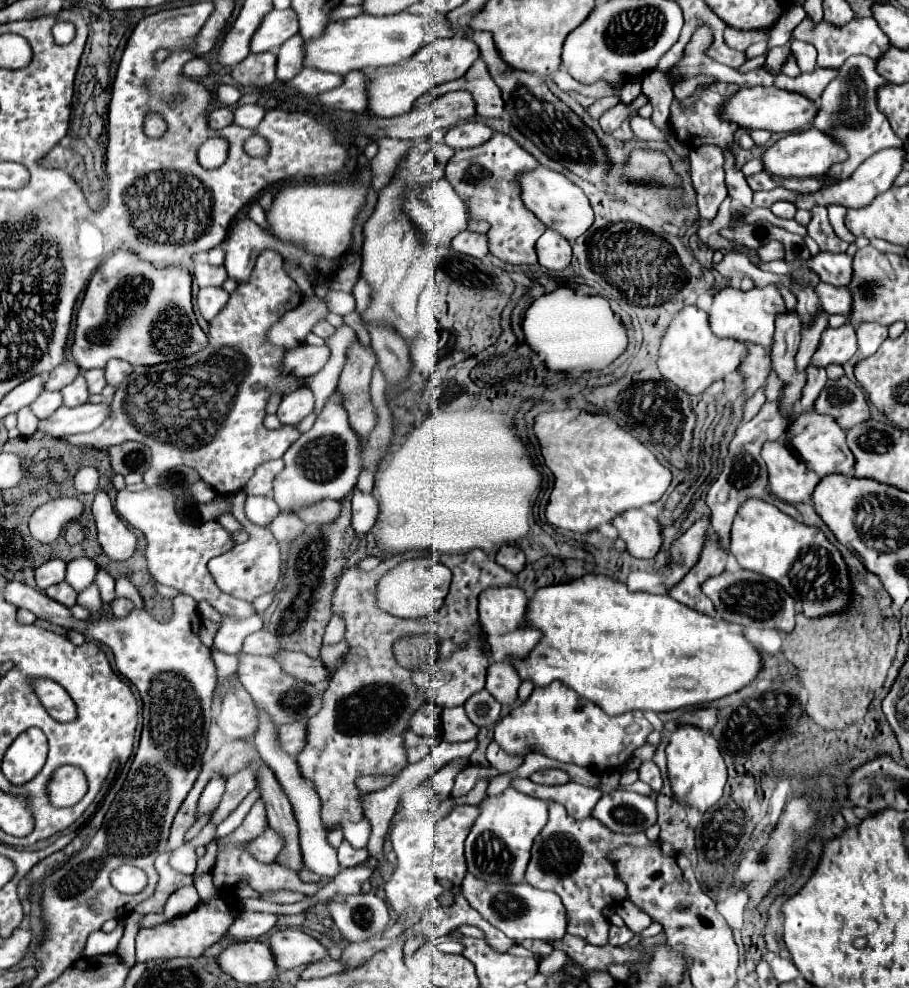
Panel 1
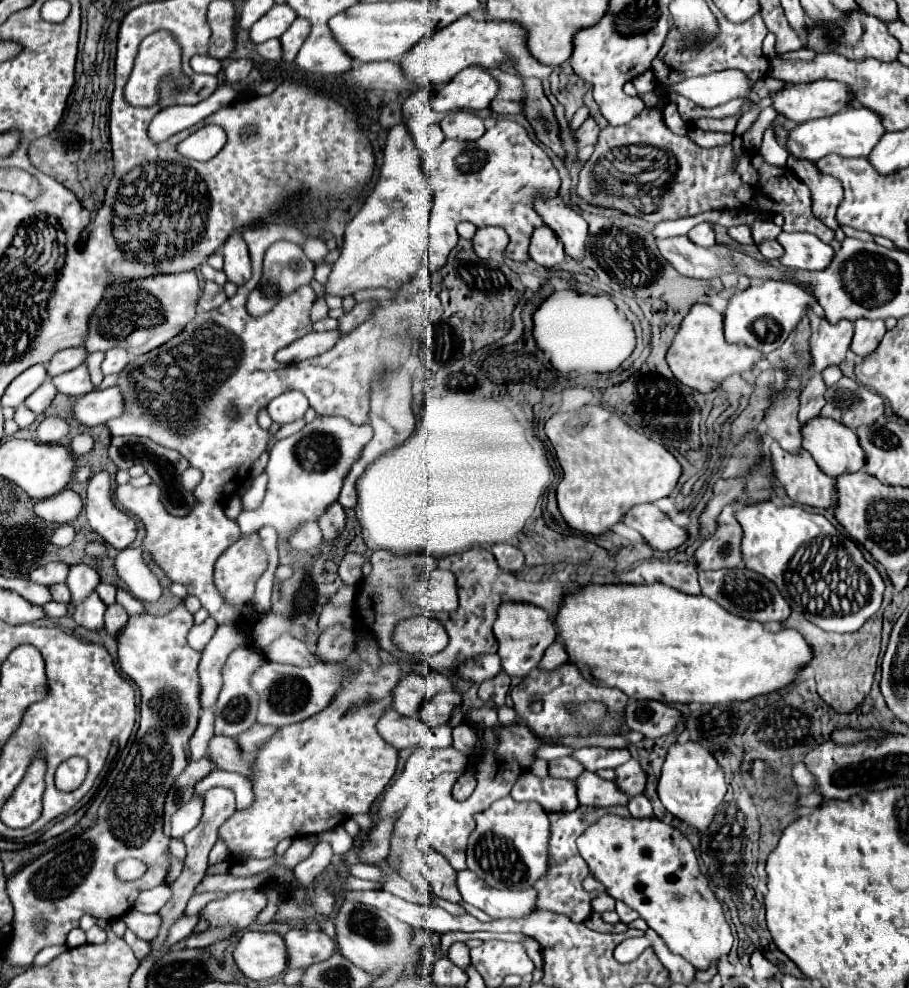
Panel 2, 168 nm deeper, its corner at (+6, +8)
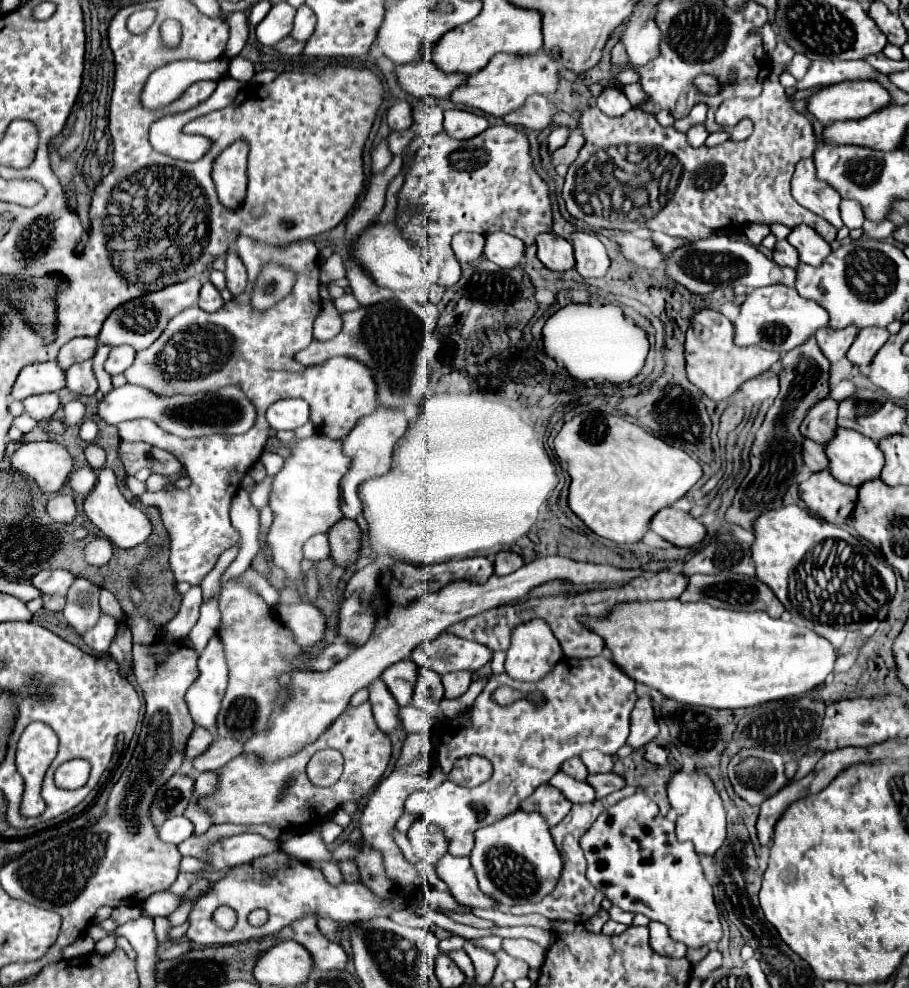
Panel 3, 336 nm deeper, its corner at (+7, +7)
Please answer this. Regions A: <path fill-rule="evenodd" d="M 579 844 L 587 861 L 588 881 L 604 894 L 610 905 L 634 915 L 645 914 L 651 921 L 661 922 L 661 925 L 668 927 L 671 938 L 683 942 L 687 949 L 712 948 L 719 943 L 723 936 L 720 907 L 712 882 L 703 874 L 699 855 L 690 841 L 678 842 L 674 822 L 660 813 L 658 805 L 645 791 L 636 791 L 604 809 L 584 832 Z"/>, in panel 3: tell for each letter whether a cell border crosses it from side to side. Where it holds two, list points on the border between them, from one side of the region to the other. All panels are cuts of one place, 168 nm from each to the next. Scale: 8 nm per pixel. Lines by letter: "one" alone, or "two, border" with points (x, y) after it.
A: one

